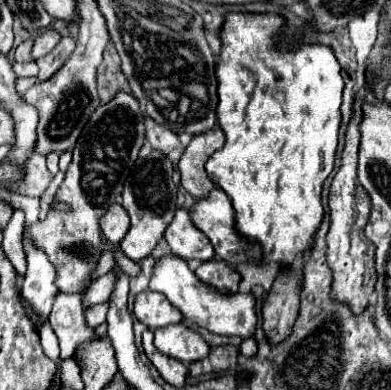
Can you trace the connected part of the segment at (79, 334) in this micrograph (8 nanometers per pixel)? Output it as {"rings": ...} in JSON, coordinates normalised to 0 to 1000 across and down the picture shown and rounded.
{"rings":[[[151,751],[125,803],[125,828],[148,864],[153,915],[161,921],[182,918],[202,885],[258,869],[217,823],[207,756]]]}

